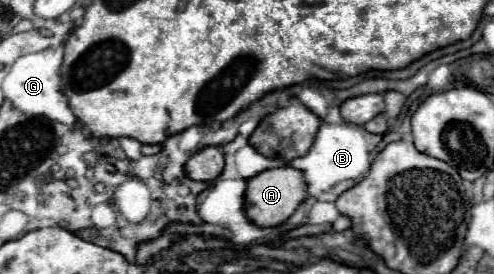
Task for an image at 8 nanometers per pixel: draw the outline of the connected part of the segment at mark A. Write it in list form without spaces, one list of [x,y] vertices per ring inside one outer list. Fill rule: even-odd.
[[[295,167],[267,169],[255,175],[253,179],[249,179],[247,193],[245,193],[245,211],[247,211],[247,217],[261,227],[281,225],[295,213],[295,209],[305,199],[305,195],[307,195],[307,183],[303,179],[303,171]]]

